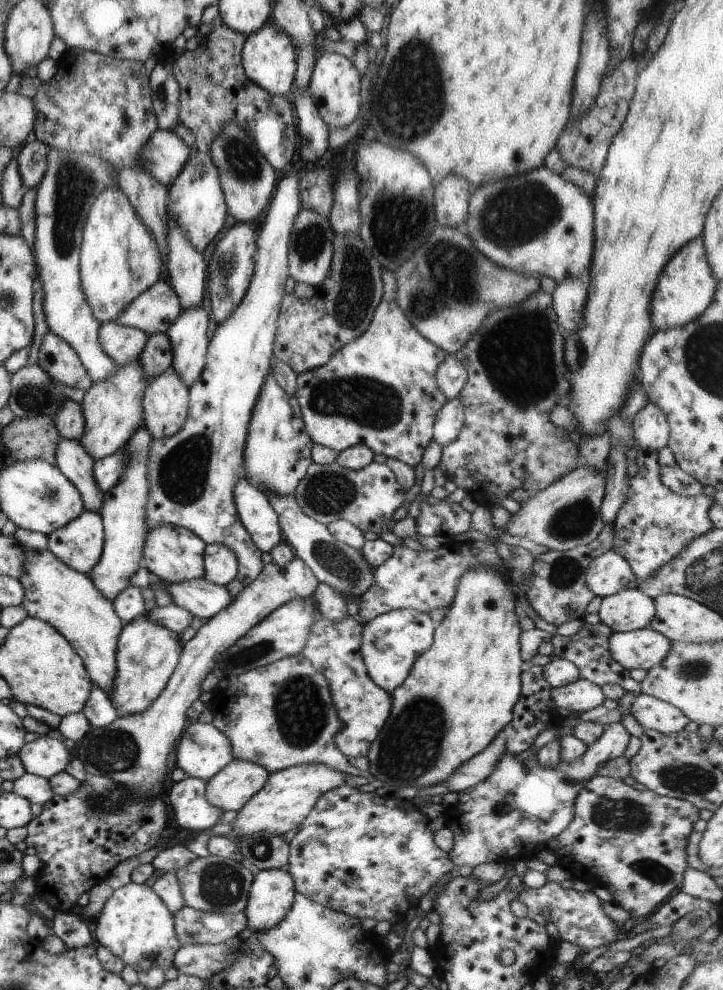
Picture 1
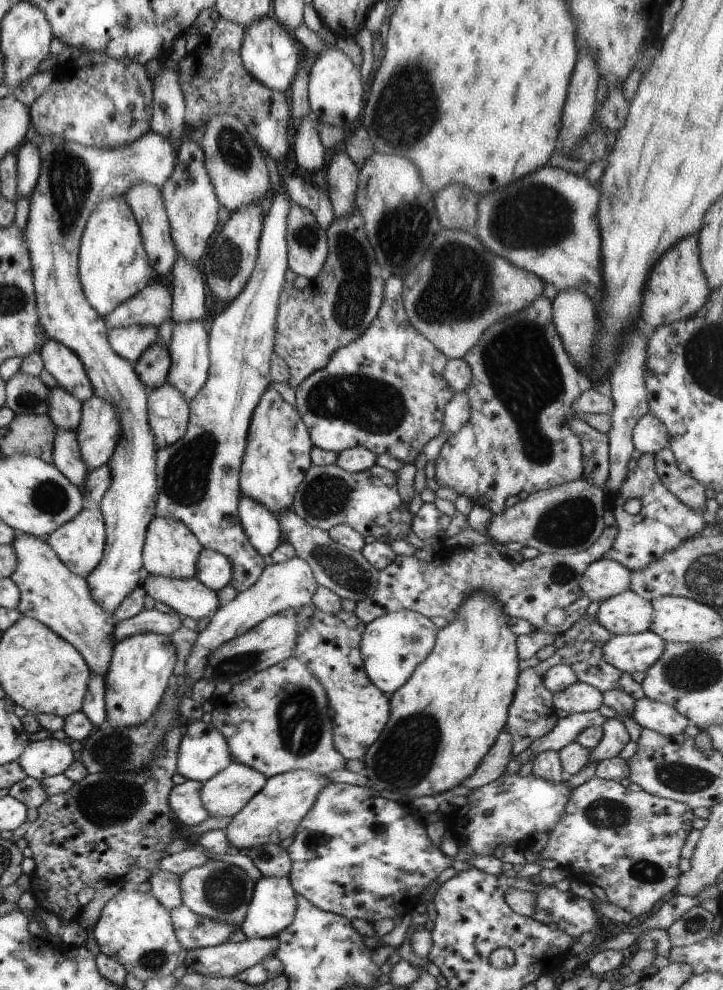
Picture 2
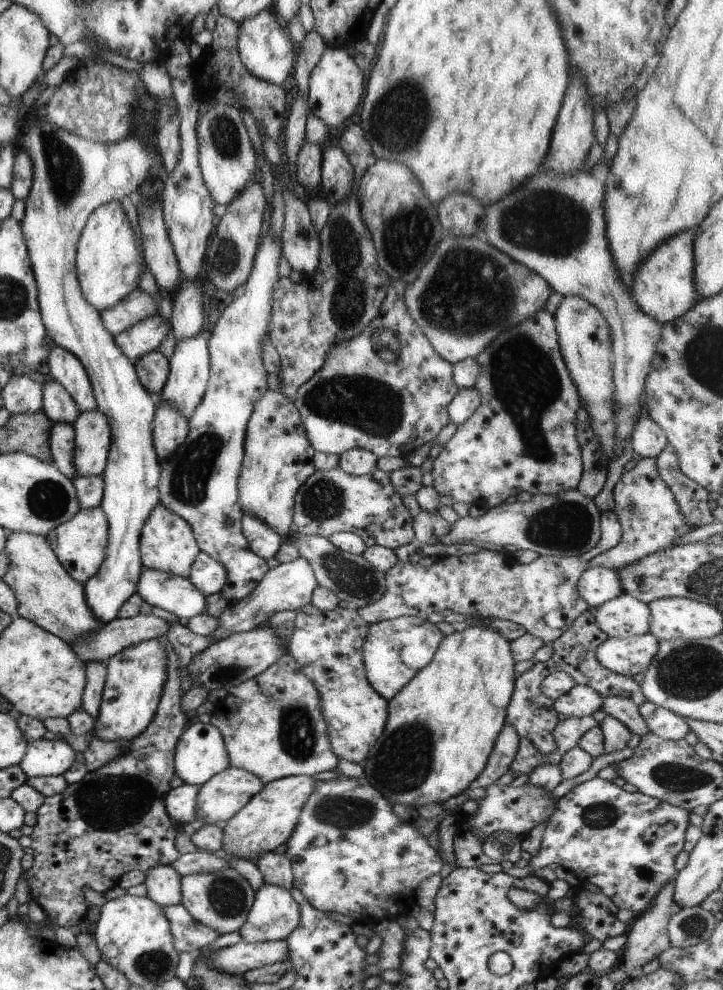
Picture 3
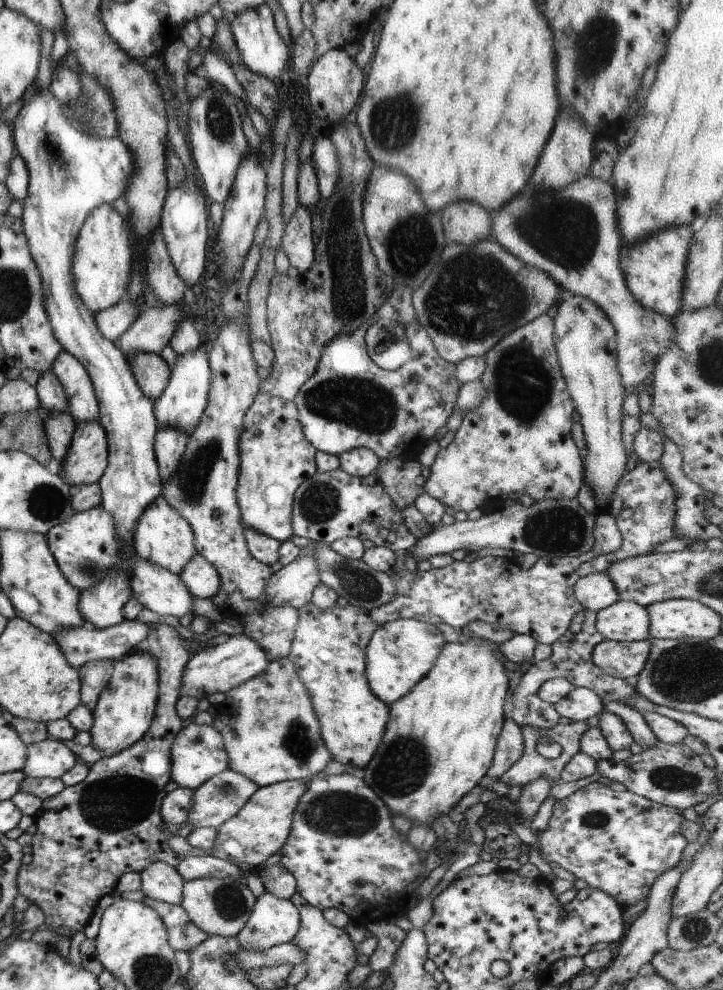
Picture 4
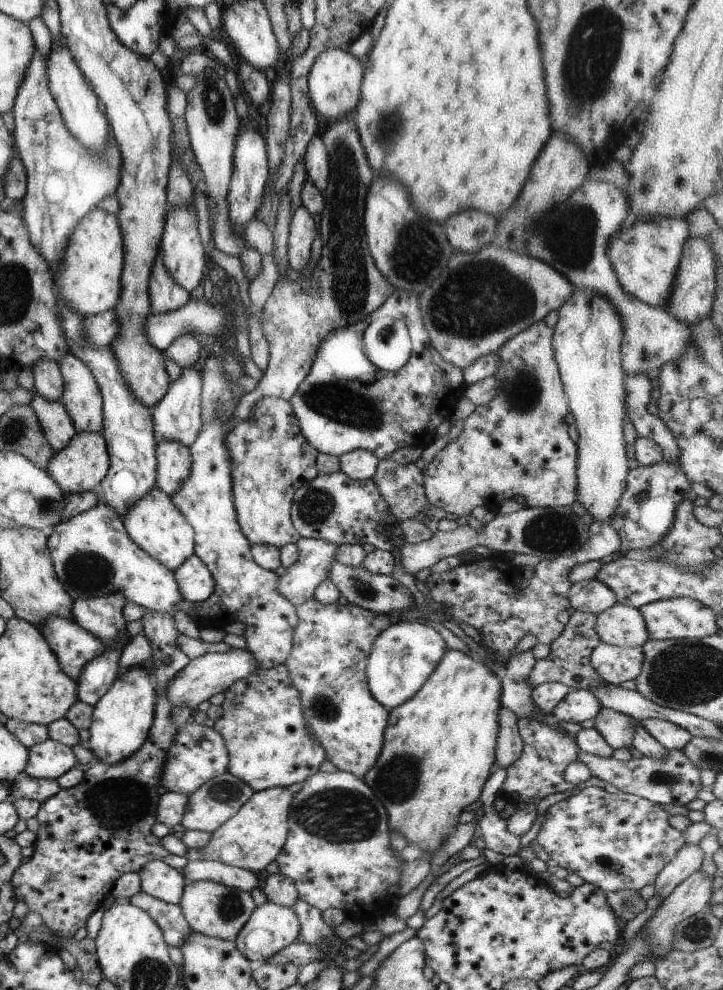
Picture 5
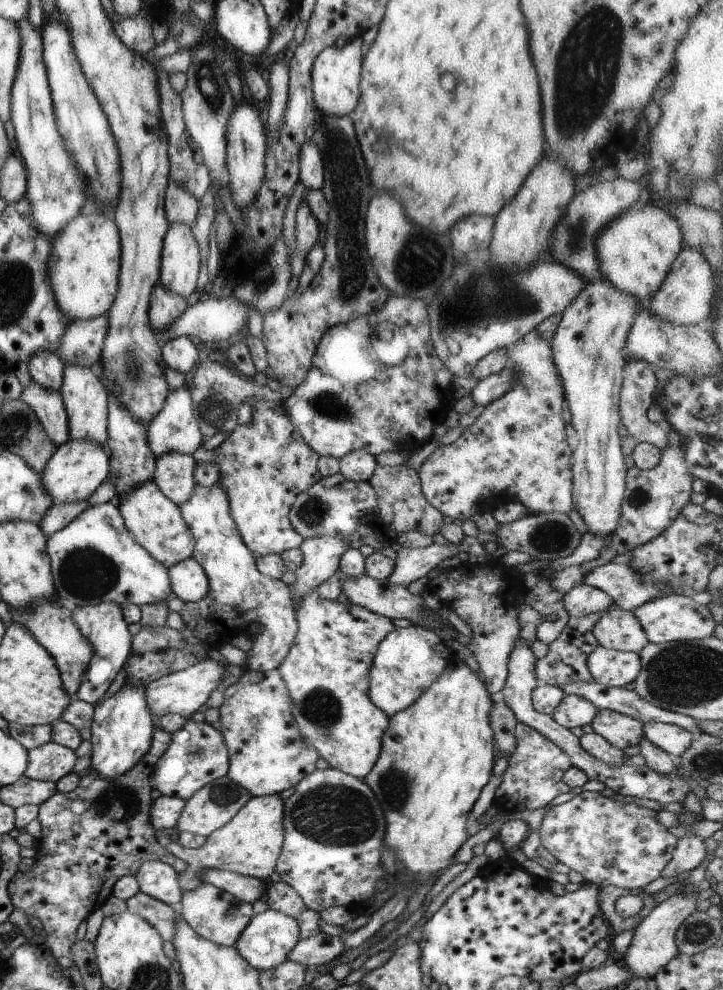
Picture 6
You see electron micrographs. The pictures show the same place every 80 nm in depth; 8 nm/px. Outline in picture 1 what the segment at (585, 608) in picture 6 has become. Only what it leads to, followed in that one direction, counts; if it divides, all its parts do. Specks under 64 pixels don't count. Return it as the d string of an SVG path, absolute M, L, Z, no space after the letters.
M607 550L591 560L585 570L585 582L589 590L601 598L638 586L627 560L615 550Z

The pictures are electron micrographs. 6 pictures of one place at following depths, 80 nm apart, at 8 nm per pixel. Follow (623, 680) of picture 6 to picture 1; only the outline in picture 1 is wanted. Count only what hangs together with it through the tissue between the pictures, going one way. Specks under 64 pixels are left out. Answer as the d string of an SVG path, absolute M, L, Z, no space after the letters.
M644 627L628 632L615 632L608 644L611 658L625 670L639 668L649 671L669 654L672 642L663 634Z

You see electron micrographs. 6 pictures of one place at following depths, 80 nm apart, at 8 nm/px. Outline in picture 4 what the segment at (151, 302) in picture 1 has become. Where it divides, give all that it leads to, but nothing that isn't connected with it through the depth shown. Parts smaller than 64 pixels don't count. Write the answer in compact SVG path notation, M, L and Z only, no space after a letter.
M123 298L113 306L107 307L106 309L94 313L94 321L97 330L101 333L102 337L105 337L107 340L115 343L115 340L117 340L118 336L123 334L125 330L129 328L129 325L136 319L137 314L141 312L141 306L146 307L147 305L137 305L136 303L133 303L129 298Z

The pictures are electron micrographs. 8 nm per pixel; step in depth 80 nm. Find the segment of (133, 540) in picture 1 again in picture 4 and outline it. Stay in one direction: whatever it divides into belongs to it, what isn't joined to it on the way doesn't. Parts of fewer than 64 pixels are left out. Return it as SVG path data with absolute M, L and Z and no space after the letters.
M34 82L22 94L22 105L11 123L15 154L21 155L28 169L28 187L22 204L21 224L27 241L29 254L37 265L42 289L44 290L45 314L49 319L53 336L61 344L62 350L74 356L87 371L96 394L98 423L106 432L108 444L107 466L98 480L101 498L100 505L114 520L117 547L122 548L120 564L108 570L107 576L87 590L79 592L77 610L85 624L95 629L104 629L120 623L122 606L129 600L130 560L132 558L132 533L137 517L155 497L159 496L162 482L154 455L154 434L157 432L156 418L153 414L153 401L149 400L137 386L124 354L116 343L101 336L97 330L94 313L82 304L75 292L73 277L70 276L70 262L73 245L85 217L89 211L103 203L111 203L118 198L128 178L132 175L132 156L123 142L117 137L95 139L84 135L62 115L60 102L48 88L36 89Z

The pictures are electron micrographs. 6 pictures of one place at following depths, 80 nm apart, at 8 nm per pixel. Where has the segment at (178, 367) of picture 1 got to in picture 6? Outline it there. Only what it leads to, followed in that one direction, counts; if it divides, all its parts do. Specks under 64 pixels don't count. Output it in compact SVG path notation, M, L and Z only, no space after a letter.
M184 385L177 390L168 391L162 409L154 415L148 424L146 430L147 444L155 460L165 453L190 455L204 442L203 435L198 429L197 420L193 416L190 386L185 388Z

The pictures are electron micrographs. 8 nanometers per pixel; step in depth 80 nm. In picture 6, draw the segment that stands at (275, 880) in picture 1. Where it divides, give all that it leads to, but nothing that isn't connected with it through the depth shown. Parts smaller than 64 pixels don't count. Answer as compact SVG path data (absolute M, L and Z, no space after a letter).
M267 909L265 912L252 916L247 926L239 933L234 947L237 952L247 961L249 966L259 971L272 969L287 961L289 951L300 939L300 928L293 917L285 916L280 912Z

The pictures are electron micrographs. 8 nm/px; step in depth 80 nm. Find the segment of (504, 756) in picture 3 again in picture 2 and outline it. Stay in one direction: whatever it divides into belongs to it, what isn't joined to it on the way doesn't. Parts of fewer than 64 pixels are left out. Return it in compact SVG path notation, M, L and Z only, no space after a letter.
M503 728L487 749L481 762L478 762L477 768L462 781L461 785L465 788L476 789L501 776L505 771L505 765L512 758L511 747L512 736L506 728Z

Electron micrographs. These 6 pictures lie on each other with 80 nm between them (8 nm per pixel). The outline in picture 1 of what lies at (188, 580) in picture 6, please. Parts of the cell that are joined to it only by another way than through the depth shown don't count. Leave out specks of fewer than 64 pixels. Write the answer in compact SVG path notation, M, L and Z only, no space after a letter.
M220 543L205 545L202 578L216 585L226 585L237 574L237 559L229 547Z

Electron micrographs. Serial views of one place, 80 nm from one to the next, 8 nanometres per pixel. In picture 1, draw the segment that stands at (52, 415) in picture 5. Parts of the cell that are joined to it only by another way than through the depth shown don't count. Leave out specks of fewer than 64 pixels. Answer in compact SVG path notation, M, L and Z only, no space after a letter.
M60 437L54 450L54 465L73 484L80 494L85 511L97 511L102 501L102 492L96 487L92 468L94 460L86 453L79 441Z

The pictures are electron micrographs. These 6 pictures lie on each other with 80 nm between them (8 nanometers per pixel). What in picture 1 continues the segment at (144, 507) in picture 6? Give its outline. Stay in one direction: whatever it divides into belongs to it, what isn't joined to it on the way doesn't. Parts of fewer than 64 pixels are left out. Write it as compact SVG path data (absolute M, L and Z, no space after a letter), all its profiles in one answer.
M155 525L146 532L142 548L141 565L148 572L165 583L178 583L201 579L204 573L203 553L205 543L189 530L168 525Z

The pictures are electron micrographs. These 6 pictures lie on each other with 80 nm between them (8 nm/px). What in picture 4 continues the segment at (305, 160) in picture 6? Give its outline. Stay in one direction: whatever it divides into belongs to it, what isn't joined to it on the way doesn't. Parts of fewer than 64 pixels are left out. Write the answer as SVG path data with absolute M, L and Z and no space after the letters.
M320 137L312 142L310 162L317 175L317 186L326 193L333 189L337 180L338 166L332 142Z

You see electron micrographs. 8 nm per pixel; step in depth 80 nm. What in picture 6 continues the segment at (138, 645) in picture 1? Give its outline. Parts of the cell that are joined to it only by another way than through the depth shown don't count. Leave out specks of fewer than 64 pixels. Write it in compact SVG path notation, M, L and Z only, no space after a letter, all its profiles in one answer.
M126 683L99 705L94 705L90 726L90 769L101 777L115 778L127 772L147 752L153 731L154 718L146 705L145 687Z

